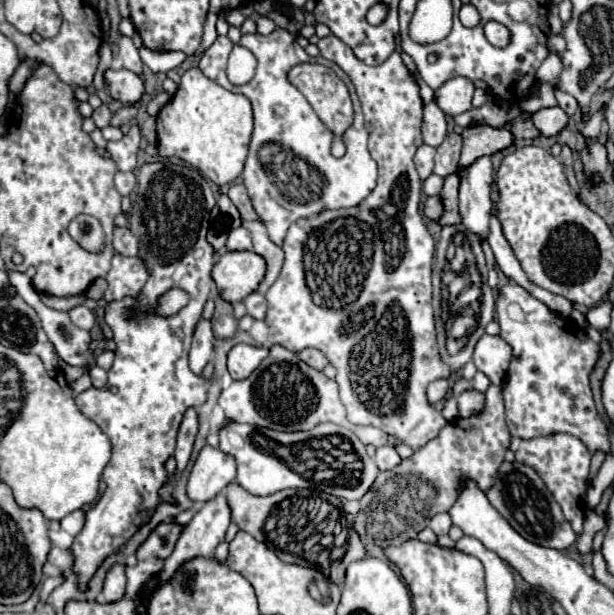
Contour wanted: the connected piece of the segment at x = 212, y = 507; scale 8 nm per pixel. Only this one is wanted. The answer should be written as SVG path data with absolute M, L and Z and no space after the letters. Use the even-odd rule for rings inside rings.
M219 493L217 497L205 501L203 507L199 509L199 513L191 519L191 523L185 525L183 537L179 537L179 545L175 545L173 555L165 561L165 567L159 575L159 583L167 583L183 563L187 563L195 557L213 557L215 547L225 539L225 531L227 531L229 523L231 523L231 509L229 509L225 493Z

